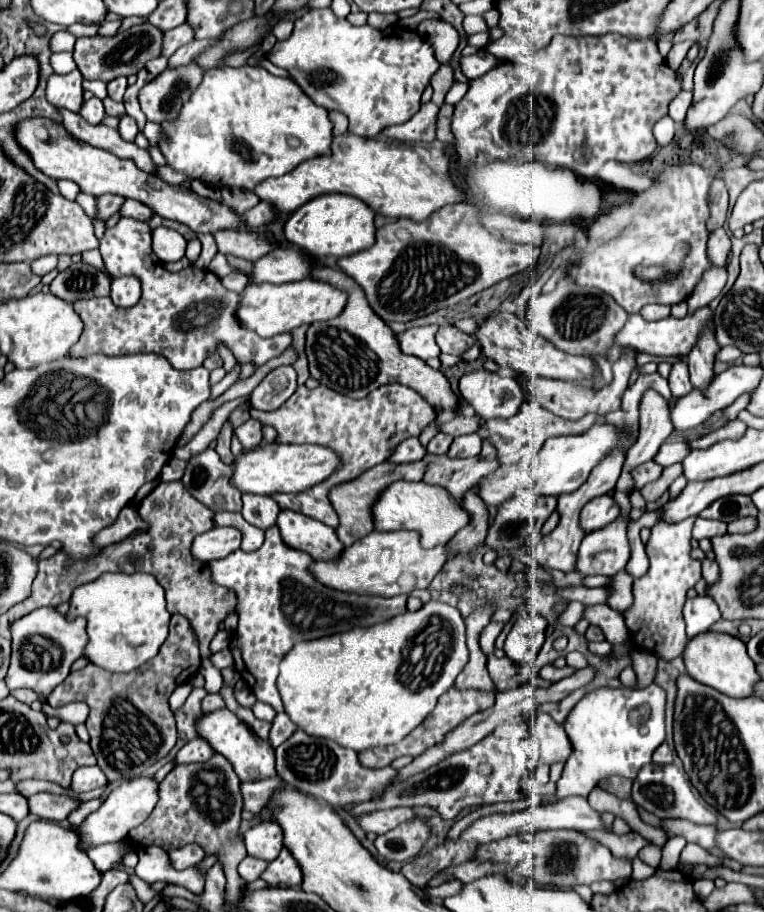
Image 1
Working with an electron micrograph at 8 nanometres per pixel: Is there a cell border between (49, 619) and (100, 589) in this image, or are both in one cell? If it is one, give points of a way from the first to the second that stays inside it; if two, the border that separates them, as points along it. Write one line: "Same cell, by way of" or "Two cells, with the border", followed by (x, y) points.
Two cells, with the border (65, 616), (68, 621), (73, 621), (80, 617), (85, 618), (87, 621), (88, 642), (83, 652), (84, 656)

